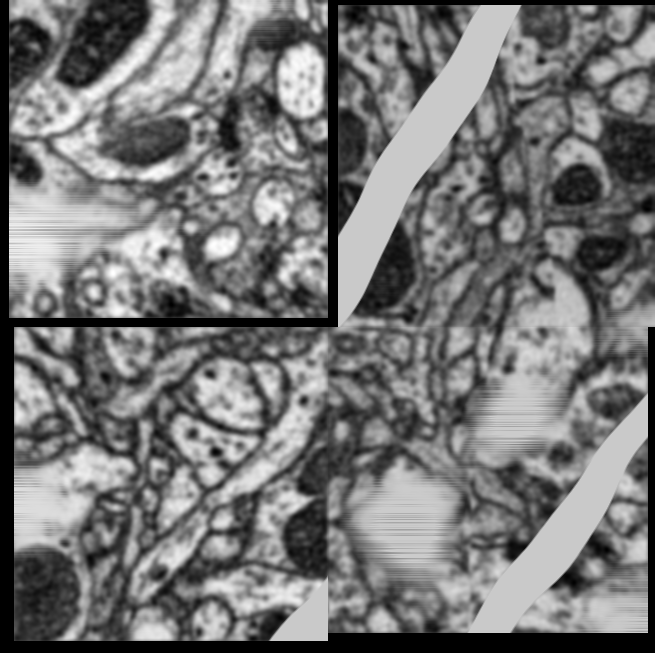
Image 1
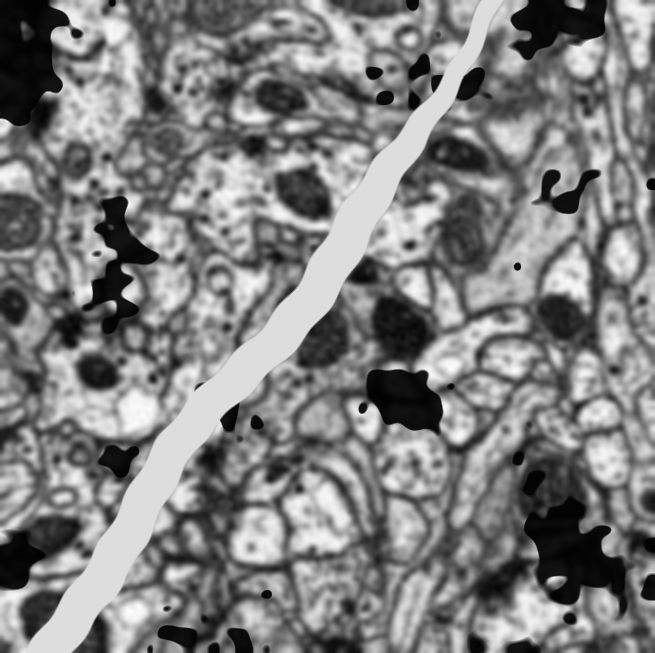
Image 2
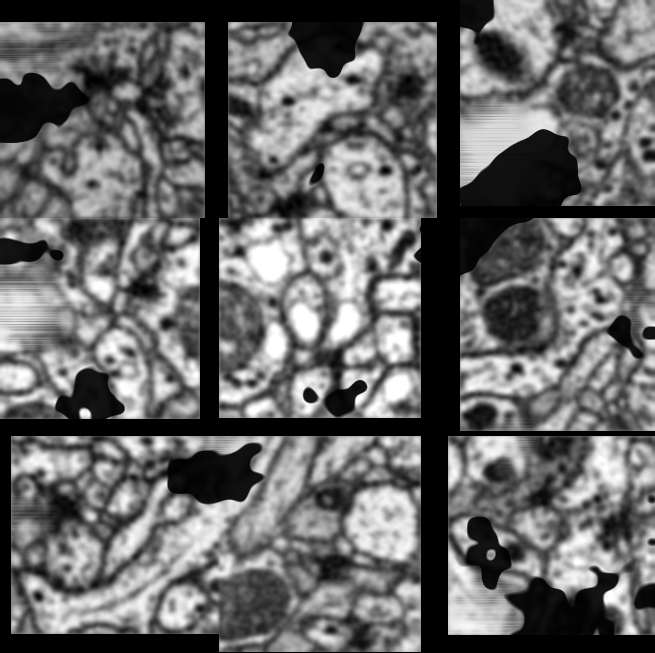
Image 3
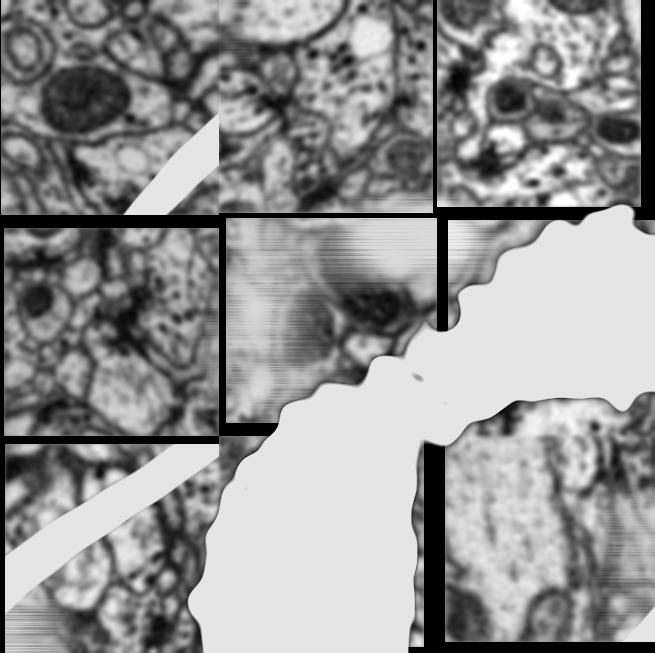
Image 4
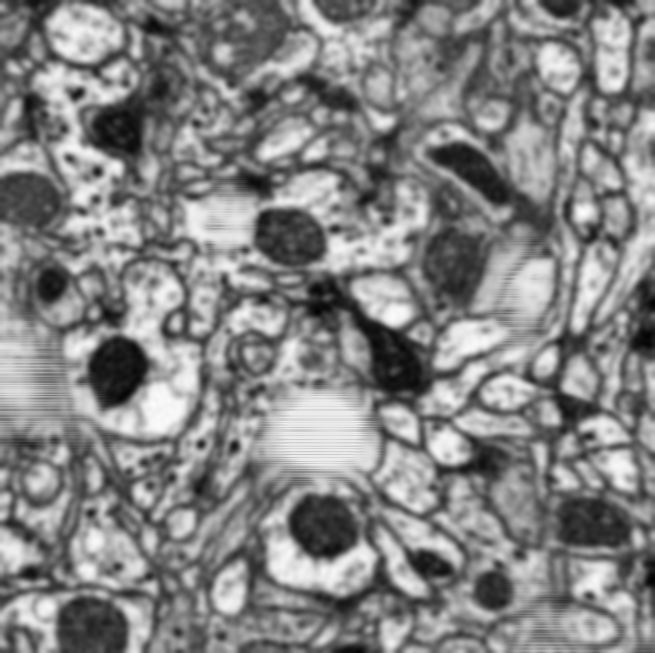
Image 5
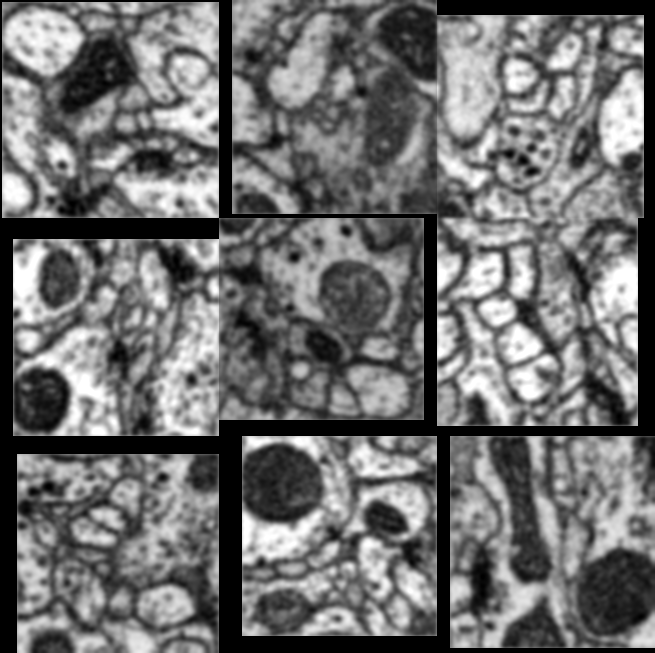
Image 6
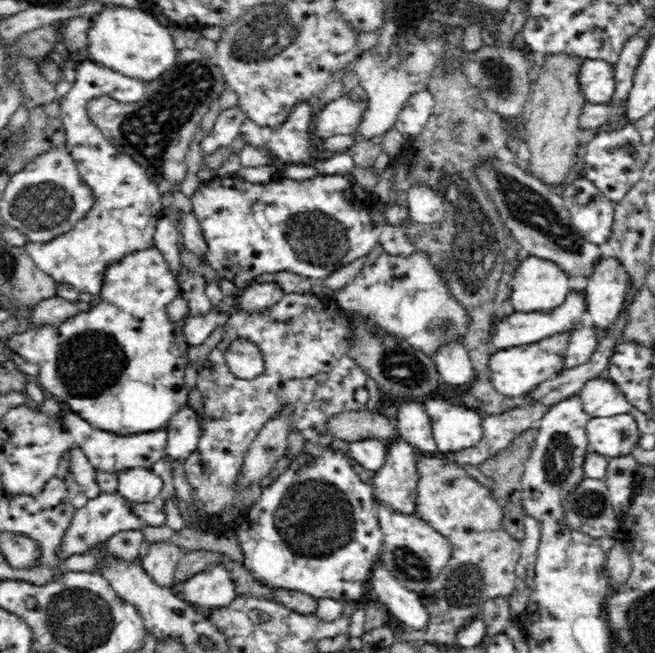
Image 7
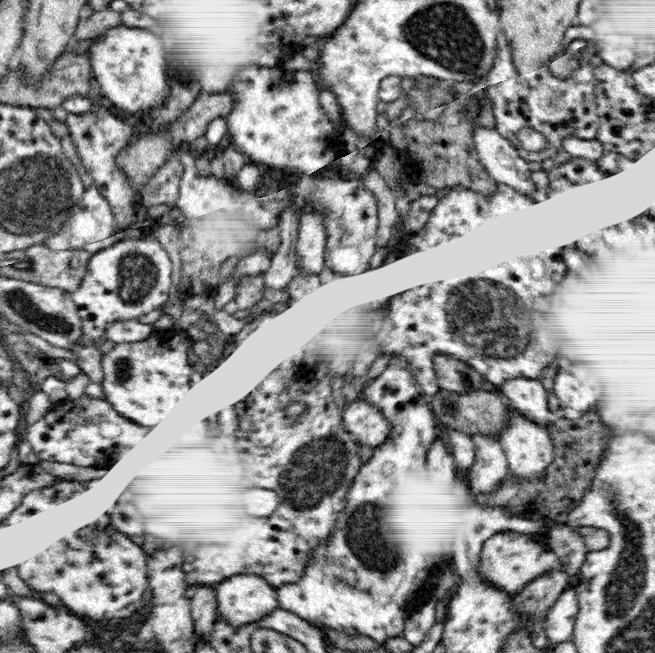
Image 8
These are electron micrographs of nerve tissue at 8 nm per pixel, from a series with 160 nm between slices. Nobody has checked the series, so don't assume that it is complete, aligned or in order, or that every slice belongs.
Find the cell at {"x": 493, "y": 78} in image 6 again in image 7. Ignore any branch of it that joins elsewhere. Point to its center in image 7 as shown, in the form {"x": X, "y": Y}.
{"x": 551, "y": 131}

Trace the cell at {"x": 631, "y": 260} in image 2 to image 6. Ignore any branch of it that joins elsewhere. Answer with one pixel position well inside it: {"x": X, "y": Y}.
{"x": 522, "y": 283}

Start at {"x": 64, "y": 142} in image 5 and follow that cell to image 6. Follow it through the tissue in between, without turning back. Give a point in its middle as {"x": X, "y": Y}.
{"x": 41, "y": 283}

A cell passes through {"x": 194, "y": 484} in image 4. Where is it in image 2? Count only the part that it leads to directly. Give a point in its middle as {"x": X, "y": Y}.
{"x": 412, "y": 458}

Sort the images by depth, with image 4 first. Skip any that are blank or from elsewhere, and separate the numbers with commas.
4, 2, 5, 7, 6, 8, 3, 1

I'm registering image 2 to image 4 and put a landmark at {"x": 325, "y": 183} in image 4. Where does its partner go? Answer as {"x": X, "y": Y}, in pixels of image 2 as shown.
{"x": 93, "y": 196}

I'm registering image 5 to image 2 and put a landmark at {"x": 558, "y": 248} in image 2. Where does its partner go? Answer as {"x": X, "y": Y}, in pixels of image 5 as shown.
{"x": 534, "y": 246}

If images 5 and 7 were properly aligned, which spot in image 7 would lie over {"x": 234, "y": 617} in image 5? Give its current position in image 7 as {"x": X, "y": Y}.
{"x": 227, "y": 598}

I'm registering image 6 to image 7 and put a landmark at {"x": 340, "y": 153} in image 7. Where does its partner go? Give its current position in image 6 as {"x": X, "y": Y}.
{"x": 268, "y": 125}

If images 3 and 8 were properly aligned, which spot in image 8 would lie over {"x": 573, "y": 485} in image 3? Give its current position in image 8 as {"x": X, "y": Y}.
{"x": 616, "y": 502}

